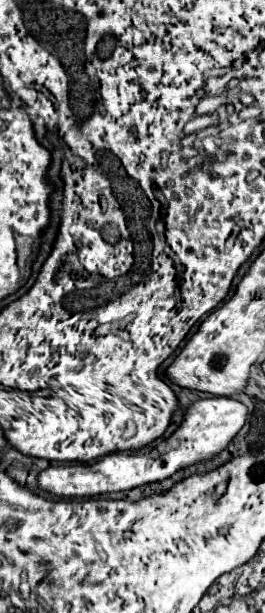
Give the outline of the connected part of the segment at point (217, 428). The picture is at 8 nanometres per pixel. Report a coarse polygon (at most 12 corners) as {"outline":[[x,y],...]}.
{"outline":[[232,398],[190,404],[148,454],[48,468],[40,488],[130,490],[222,452],[246,422]]}

